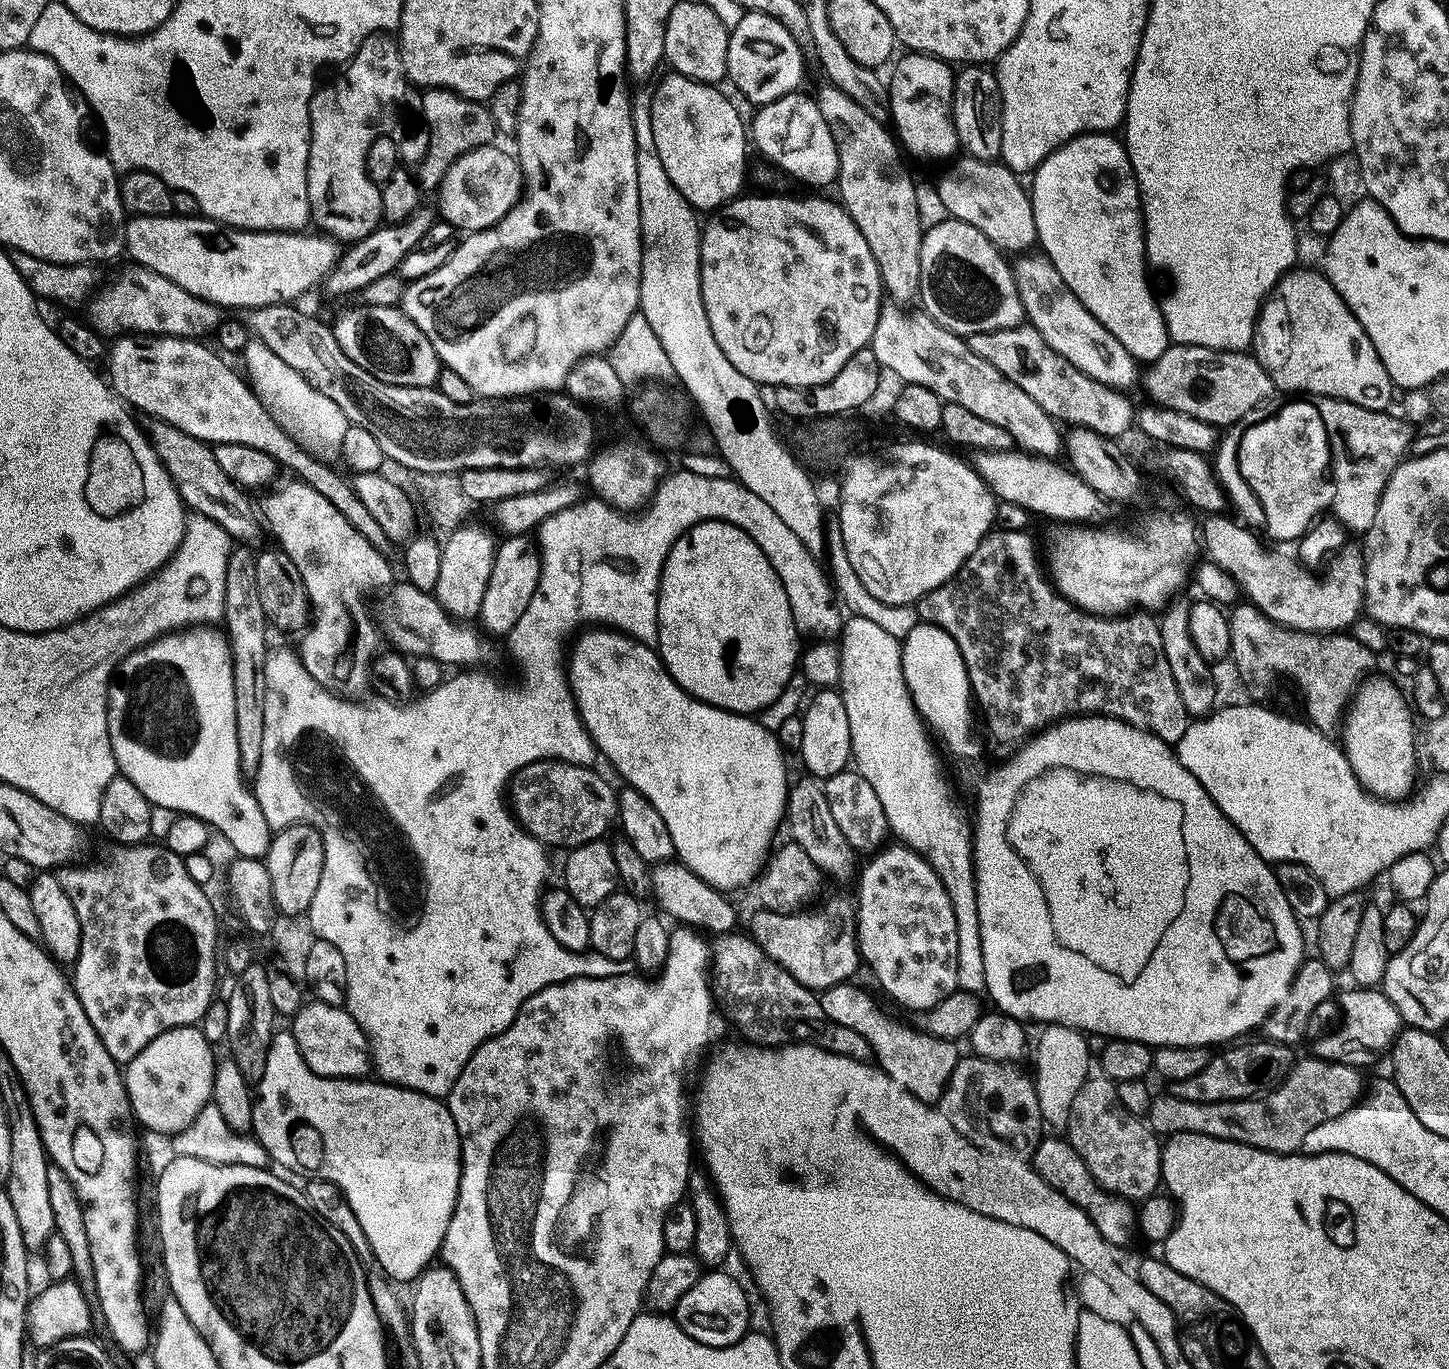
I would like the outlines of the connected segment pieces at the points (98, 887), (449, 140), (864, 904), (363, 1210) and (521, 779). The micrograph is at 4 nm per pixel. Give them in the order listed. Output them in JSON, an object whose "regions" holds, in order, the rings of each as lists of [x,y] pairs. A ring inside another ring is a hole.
{"regions":[[[[155,843],[137,844],[135,846],[120,846],[115,849],[109,864],[96,864],[93,868],[84,866],[69,866],[59,869],[58,875],[62,882],[62,890],[74,902],[74,911],[78,914],[78,922],[82,922],[82,950],[74,965],[74,991],[82,1002],[82,1010],[86,1010],[86,1018],[90,1018],[90,1026],[98,1034],[102,1046],[106,1046],[106,1054],[114,1058],[114,1062],[127,1066],[162,1034],[175,1028],[191,1028],[199,1025],[200,1019],[212,1008],[212,999],[216,996],[216,951],[220,948],[220,924],[216,921],[216,912],[212,909],[212,900],[207,896],[206,888],[187,873],[185,857],[179,856],[167,846],[157,846]]],[[[429,88],[423,93],[424,113],[422,118],[430,130],[430,150],[426,158],[418,165],[418,183],[421,193],[435,193],[444,183],[446,174],[466,154],[479,148],[489,147],[496,136],[496,120],[492,112],[479,100],[468,100],[445,88]]],[[[899,842],[885,847],[875,853],[868,865],[863,865],[862,871],[858,876],[860,884],[860,913],[854,919],[856,930],[856,942],[860,946],[860,954],[865,965],[872,967],[872,972],[876,975],[878,983],[884,987],[884,992],[888,996],[893,996],[904,1008],[909,1008],[912,1012],[923,1014],[938,1006],[946,998],[950,998],[960,987],[958,982],[958,918],[954,918],[954,906],[950,902],[950,894],[946,894],[946,886],[942,886],[942,878],[934,874],[930,862],[926,862],[917,852]]],[[[288,1030],[277,1031],[272,1037],[268,1060],[258,1083],[260,1092],[258,1088],[254,1096],[252,1132],[269,1157],[300,1176],[338,1186],[346,1202],[350,1202],[362,1234],[366,1234],[374,1260],[380,1263],[379,1271],[397,1285],[411,1285],[419,1280],[441,1255],[460,1197],[464,1155],[447,1103],[387,1082],[325,1080],[306,1066]]],[[[560,761],[531,764],[510,785],[513,816],[532,837],[554,850],[581,848],[603,839],[619,819],[619,795],[598,773]]]]}

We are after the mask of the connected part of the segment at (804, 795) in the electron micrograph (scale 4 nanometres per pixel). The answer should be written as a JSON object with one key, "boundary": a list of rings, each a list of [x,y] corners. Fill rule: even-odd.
{"boundary":[[[805,779],[801,784],[793,783],[788,793],[786,828],[792,831],[791,843],[802,846],[802,850],[810,854],[810,862],[814,862],[814,866],[818,866],[825,877],[855,881],[858,876],[858,853],[850,846],[846,834],[842,834],[834,814],[830,814],[830,802],[823,787],[811,779]]]}

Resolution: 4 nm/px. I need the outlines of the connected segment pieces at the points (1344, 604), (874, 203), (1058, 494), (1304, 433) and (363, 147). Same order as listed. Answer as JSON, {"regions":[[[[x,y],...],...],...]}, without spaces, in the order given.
{"regions":[[[[1216,514],[1202,524],[1202,548],[1207,559],[1217,564],[1226,574],[1235,578],[1240,585],[1240,591],[1251,603],[1259,608],[1264,616],[1283,626],[1293,628],[1296,632],[1314,632],[1317,634],[1344,634],[1355,629],[1356,621],[1361,619],[1366,608],[1368,595],[1366,594],[1366,562],[1364,549],[1359,543],[1348,542],[1340,552],[1332,556],[1327,565],[1324,577],[1316,581],[1311,571],[1304,564],[1298,562],[1295,555],[1287,556],[1284,552],[1271,552],[1264,548],[1265,541],[1259,540],[1255,531],[1241,526],[1235,519],[1227,520],[1227,515]]],[[[824,86],[818,103],[838,146],[839,203],[844,205],[858,230],[862,230],[862,238],[866,238],[878,262],[885,293],[891,299],[893,296],[897,305],[915,305],[922,282],[922,242],[926,228],[920,225],[920,196],[904,165],[901,145],[889,129],[889,133],[884,129],[885,121],[866,114],[866,110],[862,110],[854,98],[842,94],[842,90]]],[[[1019,450],[982,451],[975,452],[972,456],[973,468],[1001,503],[1020,506],[1028,512],[1060,520],[1059,523],[1062,524],[1105,525],[1112,510],[1111,505],[1092,487],[1086,486],[1074,471],[1056,463],[1058,462],[1045,457],[1031,456]]],[[[1288,408],[1280,418],[1266,424],[1264,428],[1252,430],[1242,446],[1242,455],[1239,456],[1241,474],[1253,490],[1253,494],[1260,501],[1265,511],[1264,532],[1268,534],[1267,539],[1276,542],[1297,543],[1307,534],[1313,524],[1325,515],[1331,508],[1334,498],[1337,497],[1337,488],[1330,481],[1332,459],[1328,456],[1328,444],[1326,434],[1322,428],[1320,417],[1305,416],[1296,421],[1296,412]]],[[[381,34],[372,36],[358,50],[353,60],[348,61],[344,72],[329,88],[321,87],[312,99],[310,118],[312,119],[312,145],[310,146],[310,166],[308,167],[308,197],[312,207],[313,225],[317,224],[323,235],[337,242],[351,246],[359,240],[365,240],[384,220],[382,206],[382,188],[368,173],[368,155],[370,146],[382,135],[380,128],[387,116],[392,116],[408,100],[410,81],[404,73],[400,42],[395,35]]]]}

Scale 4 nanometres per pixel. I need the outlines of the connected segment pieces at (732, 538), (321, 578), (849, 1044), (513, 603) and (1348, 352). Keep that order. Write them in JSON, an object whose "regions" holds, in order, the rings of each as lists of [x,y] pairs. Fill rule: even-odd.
{"regions":[[[[722,522],[700,524],[682,537],[674,546],[674,550],[670,550],[670,558],[664,564],[664,570],[660,574],[660,642],[658,655],[665,666],[668,667],[668,673],[678,682],[678,686],[686,689],[696,700],[701,700],[704,704],[721,708],[727,712],[735,712],[738,716],[755,717],[760,714],[756,712],[766,711],[771,704],[776,704],[779,700],[782,700],[784,691],[792,677],[797,675],[802,661],[800,643],[802,643],[802,637],[795,626],[794,615],[782,580],[775,573],[773,566],[767,560],[766,554],[742,530],[738,530],[733,524],[723,524]]],[[[303,482],[293,483],[294,484],[286,484],[282,488],[277,487],[275,490],[272,490],[277,490],[277,492],[269,491],[267,493],[269,496],[266,497],[265,500],[261,502],[261,504],[258,504],[258,512],[262,517],[266,528],[266,523],[268,523],[269,530],[272,531],[272,534],[276,538],[277,542],[281,544],[277,545],[279,545],[283,553],[292,560],[293,565],[298,570],[298,574],[304,580],[304,584],[308,588],[308,599],[312,607],[313,622],[301,637],[303,640],[300,644],[300,648],[298,647],[298,654],[304,664],[304,668],[308,673],[311,674],[311,677],[314,678],[315,681],[323,686],[323,688],[336,693],[336,695],[342,698],[362,698],[365,697],[362,695],[364,695],[367,691],[369,692],[371,689],[372,666],[376,662],[377,658],[381,655],[383,649],[382,642],[384,643],[384,636],[381,632],[381,629],[377,626],[377,623],[375,626],[375,624],[369,620],[368,608],[364,604],[366,602],[366,596],[370,595],[371,592],[380,592],[383,590],[383,588],[388,590],[393,587],[394,583],[392,580],[392,568],[394,564],[393,561],[387,560],[386,557],[383,557],[382,554],[380,554],[378,550],[376,550],[374,546],[372,546],[370,542],[368,542],[366,538],[364,538],[362,534],[360,534],[358,530],[356,530],[354,526],[352,526],[350,522],[348,522],[346,518],[344,518],[342,514],[338,512],[334,505],[331,505],[330,502],[326,500],[326,498],[318,494],[317,490],[312,489]]],[[[729,934],[719,937],[711,945],[712,967],[710,983],[715,1003],[736,1023],[736,1028],[745,1036],[745,1041],[761,1048],[783,1048],[800,1046],[805,1042],[819,1042],[834,1056],[845,1056],[853,1062],[868,1062],[873,1059],[872,1047],[862,1034],[854,1034],[854,1030],[846,1030],[846,1026],[833,1024],[826,1018],[826,1010],[822,1010],[820,996],[802,986],[778,962],[774,962],[764,953],[749,935]]],[[[531,535],[510,536],[503,542],[505,544],[501,543],[496,549],[493,573],[486,587],[485,601],[482,602],[478,620],[479,623],[484,623],[483,631],[489,637],[508,638],[518,626],[518,622],[522,622],[522,614],[530,610],[530,602],[534,602],[534,594],[542,578],[544,559],[540,556],[539,543]]],[[[1293,270],[1280,279],[1260,310],[1254,337],[1254,355],[1281,393],[1308,392],[1309,397],[1338,398],[1375,412],[1388,412],[1391,409],[1394,385],[1390,374],[1386,374],[1386,366],[1382,366],[1378,350],[1374,350],[1374,342],[1370,342],[1366,330],[1358,318],[1354,318],[1323,271]]]]}

